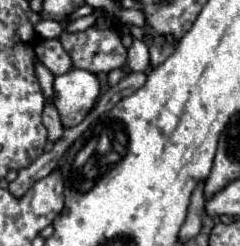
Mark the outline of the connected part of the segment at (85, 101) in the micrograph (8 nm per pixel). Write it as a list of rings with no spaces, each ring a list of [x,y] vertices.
[[[72,67],[68,73],[54,79],[54,105],[64,127],[74,127],[84,121],[100,97],[100,81],[86,69]]]

